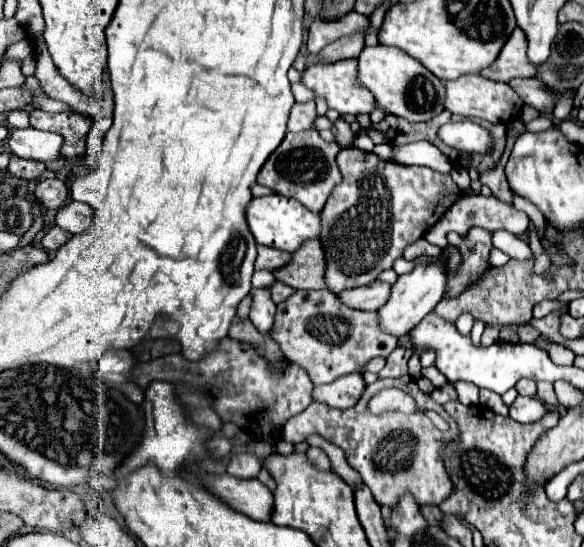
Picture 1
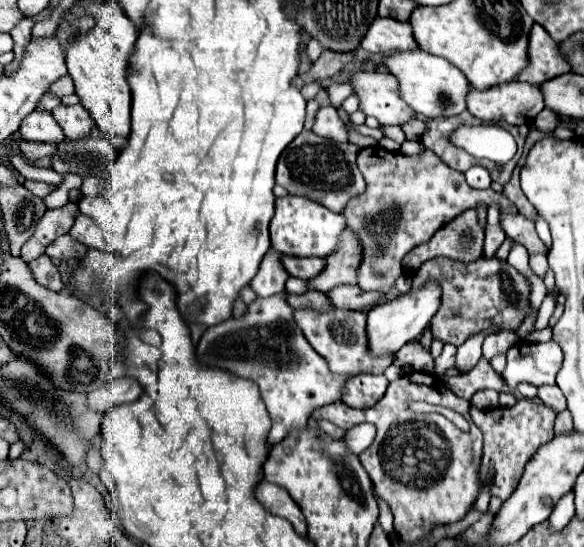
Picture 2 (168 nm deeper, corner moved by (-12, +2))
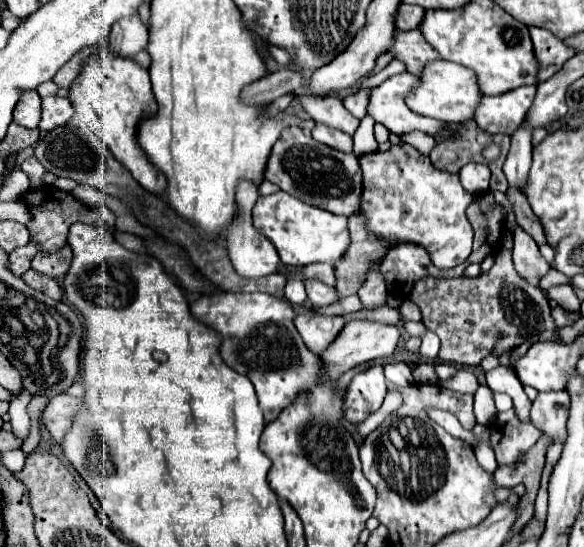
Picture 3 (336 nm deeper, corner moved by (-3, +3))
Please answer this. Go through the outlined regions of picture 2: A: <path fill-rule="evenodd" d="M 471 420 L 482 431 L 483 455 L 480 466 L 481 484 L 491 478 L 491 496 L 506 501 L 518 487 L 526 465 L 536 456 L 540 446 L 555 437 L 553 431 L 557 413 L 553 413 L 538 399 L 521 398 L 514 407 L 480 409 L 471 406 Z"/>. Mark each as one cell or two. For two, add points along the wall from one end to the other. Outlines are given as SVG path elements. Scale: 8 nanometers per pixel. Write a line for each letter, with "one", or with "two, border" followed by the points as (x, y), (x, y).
A: one

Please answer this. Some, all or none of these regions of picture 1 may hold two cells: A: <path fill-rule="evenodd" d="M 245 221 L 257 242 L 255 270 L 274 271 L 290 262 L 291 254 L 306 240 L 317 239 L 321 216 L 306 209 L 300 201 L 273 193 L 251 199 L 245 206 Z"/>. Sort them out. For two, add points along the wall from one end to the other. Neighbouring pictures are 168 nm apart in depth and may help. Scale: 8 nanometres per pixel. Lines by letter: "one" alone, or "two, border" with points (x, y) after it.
A: two, border (257, 244), (278, 248), (290, 254)

